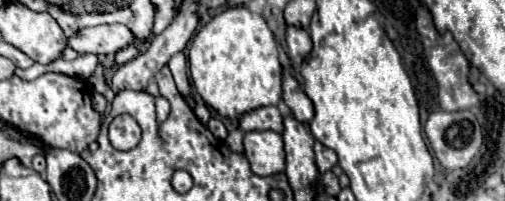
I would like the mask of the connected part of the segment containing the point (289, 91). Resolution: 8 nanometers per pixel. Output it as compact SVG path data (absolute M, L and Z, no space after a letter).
M287 72L283 74L283 100L301 124L309 124L313 120L313 104L309 102L307 94L299 88L297 80L291 78Z

